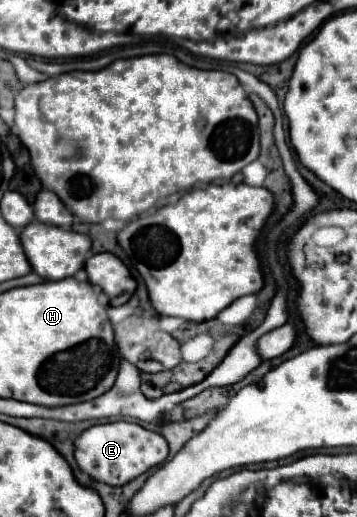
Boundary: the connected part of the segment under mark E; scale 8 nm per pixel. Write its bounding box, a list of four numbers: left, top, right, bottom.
[75,421,167,485]

